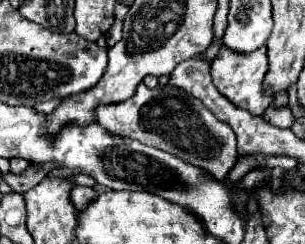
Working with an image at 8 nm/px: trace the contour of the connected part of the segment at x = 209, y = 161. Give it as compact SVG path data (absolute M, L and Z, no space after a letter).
M139 83L133 97L121 103L99 105L95 113L97 123L107 131L173 153L175 157L185 159L187 163L211 171L211 175L219 181L227 177L229 169L237 161L237 141L231 127L223 125L199 99L185 95L185 91L181 89L173 87L167 87L167 91L165 87L149 89L143 83Z

